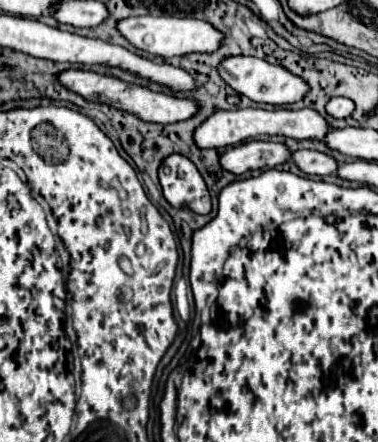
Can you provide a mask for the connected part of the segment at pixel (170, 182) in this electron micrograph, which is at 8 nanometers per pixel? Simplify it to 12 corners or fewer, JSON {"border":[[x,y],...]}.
{"border":[[169,156],[159,172],[165,200],[195,214],[211,198],[195,164]]}

